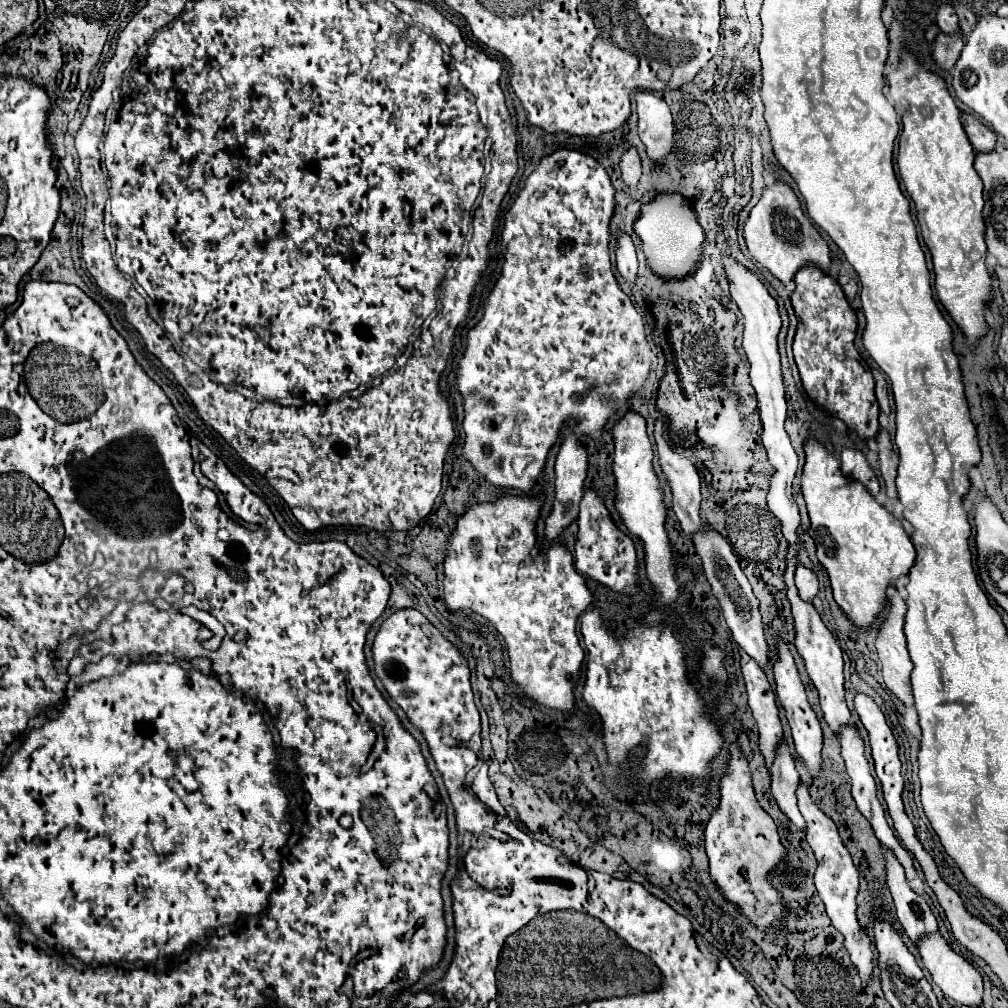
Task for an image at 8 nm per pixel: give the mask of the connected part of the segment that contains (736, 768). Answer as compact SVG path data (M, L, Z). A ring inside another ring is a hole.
M737 742L731 744L729 748L729 760L723 768L723 778L719 782L719 806L713 810L709 824L705 828L705 848L707 848L707 856L709 856L709 874L711 880L719 886L719 892L733 904L739 906L739 910L759 928L765 932L777 930L781 928L779 918L785 912L785 904L781 900L781 894L767 882L767 872L779 864L785 856L785 848L779 842L779 834L777 834L777 826L773 822L773 818L759 806L755 792L753 792L753 784L751 784L751 772L749 772L749 762L743 756L741 748Z

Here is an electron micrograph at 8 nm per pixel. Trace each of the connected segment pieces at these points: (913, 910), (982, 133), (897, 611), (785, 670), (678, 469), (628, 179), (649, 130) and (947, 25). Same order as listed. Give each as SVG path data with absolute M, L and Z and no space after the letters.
M881 846L885 854L885 872L887 872L887 886L893 896L895 908L897 908L897 920L901 922L905 934L917 942L919 936L935 932L937 930L937 920L925 902L923 896L911 890L907 876L895 856L889 848Z
M963 112L961 124L969 136L969 142L973 144L973 148L977 152L991 152L995 148L995 132L991 128L987 128L979 118Z
M899 594L889 598L889 608L887 608L883 624L879 626L875 646L877 646L881 666L883 666L885 686L903 704L909 706L909 704L913 704L911 682L909 682L913 664L909 660L909 652L905 646L905 634L903 634L905 610L907 610L907 606Z
M777 636L775 640L777 640L777 662L773 664L775 690L777 690L777 696L779 696L779 700L781 700L781 706L783 706L785 712L787 712L785 716L787 716L787 722L789 722L789 726L791 726L795 750L797 750L797 754L805 760L807 770L811 772L811 776L817 776L817 774L819 774L819 764L821 764L821 744L823 744L821 726L819 726L817 714L813 712L813 708L811 708L809 702L807 702L807 694L805 694L803 682L801 682L801 678L799 678L795 660L793 660L787 644L785 644L779 636Z
M663 420L655 422L655 444L657 444L657 454L659 454L659 466L671 486L673 492L673 512L679 518L681 528L687 534L697 532L699 528L707 528L707 524L699 516L699 504L701 504L701 486L699 486L699 474L695 466L675 454L669 446L669 442L663 436Z
M629 148L623 156L621 156L621 162L619 162L619 168L621 168L621 174L623 174L623 182L627 186L637 186L639 178L641 178L641 158L639 158L639 152L637 148Z
M637 92L637 116L639 116L639 138L647 148L651 160L661 160L673 148L673 118L663 98L653 92Z
M941 4L939 12L937 12L937 24L943 32L957 32L959 30L959 18L957 12L951 4Z

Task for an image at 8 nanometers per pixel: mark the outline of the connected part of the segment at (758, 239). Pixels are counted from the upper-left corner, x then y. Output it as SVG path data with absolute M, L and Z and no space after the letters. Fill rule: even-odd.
M777 180L773 186L767 186L763 190L761 200L753 206L749 212L749 218L743 226L745 244L751 252L751 256L769 272L779 278L783 284L789 284L795 276L795 272L805 264L817 264L823 270L829 270L829 246L823 240L823 236L813 226L811 218L805 218L799 198L791 190L789 184L783 180Z

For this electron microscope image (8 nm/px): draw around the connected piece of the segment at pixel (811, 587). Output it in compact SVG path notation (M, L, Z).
M803 564L797 566L797 572L795 572L795 586L799 590L799 596L803 600L811 600L817 592L819 592L819 580L817 580L817 574L809 568L805 568Z

